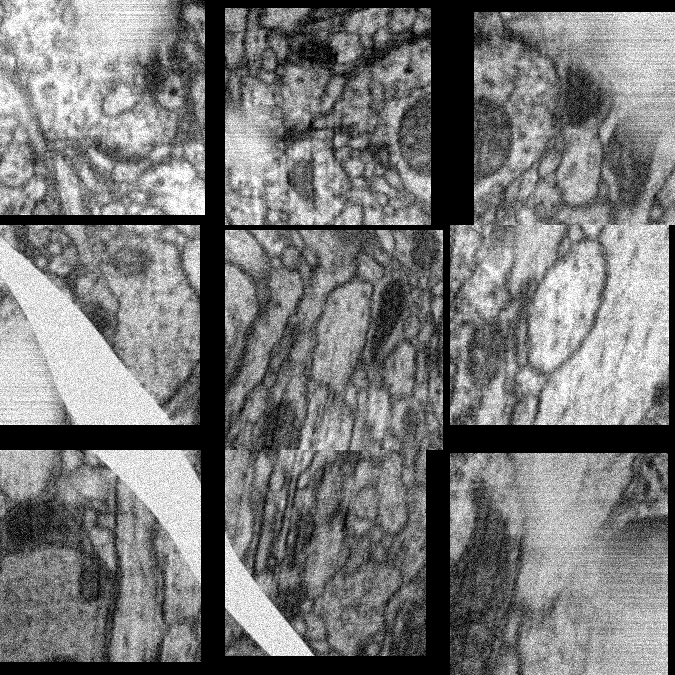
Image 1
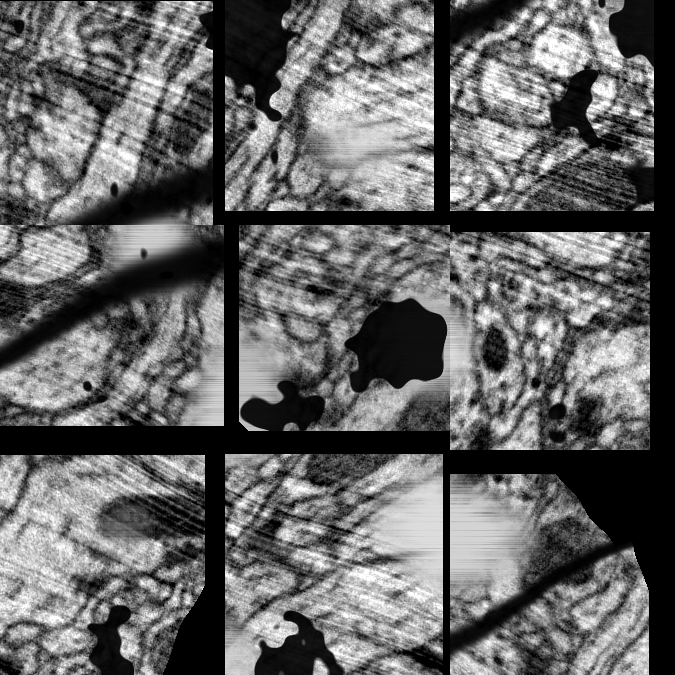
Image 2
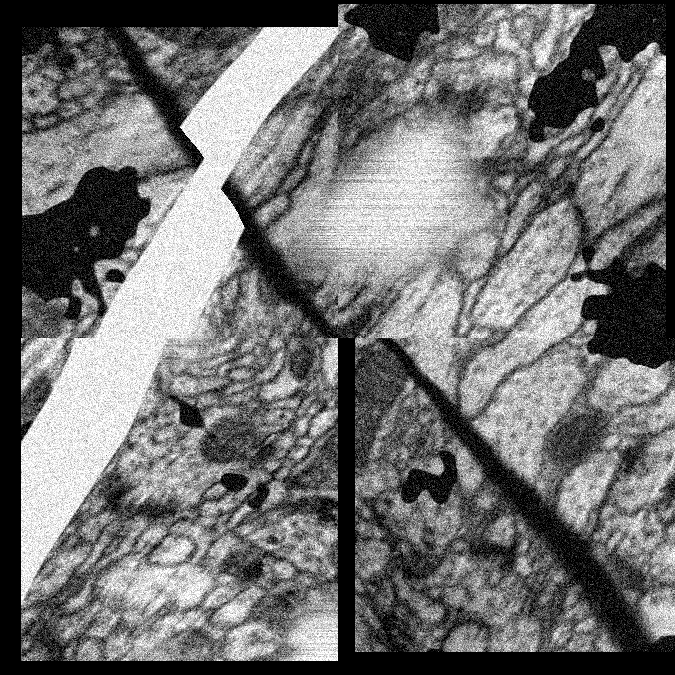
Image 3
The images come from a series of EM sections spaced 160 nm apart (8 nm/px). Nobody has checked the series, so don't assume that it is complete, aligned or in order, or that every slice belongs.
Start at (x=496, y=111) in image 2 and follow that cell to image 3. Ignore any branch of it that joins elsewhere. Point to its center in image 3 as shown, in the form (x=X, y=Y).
(x=342, y=280)

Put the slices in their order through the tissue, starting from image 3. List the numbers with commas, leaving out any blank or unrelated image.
3, 1, 2

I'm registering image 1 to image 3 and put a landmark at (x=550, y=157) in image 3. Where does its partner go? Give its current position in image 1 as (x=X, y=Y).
(x=270, y=582)

